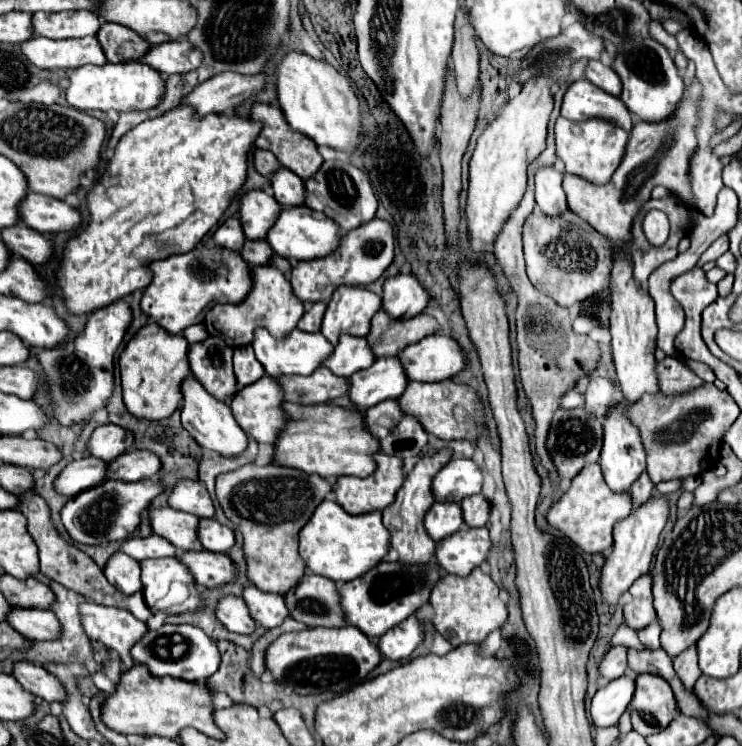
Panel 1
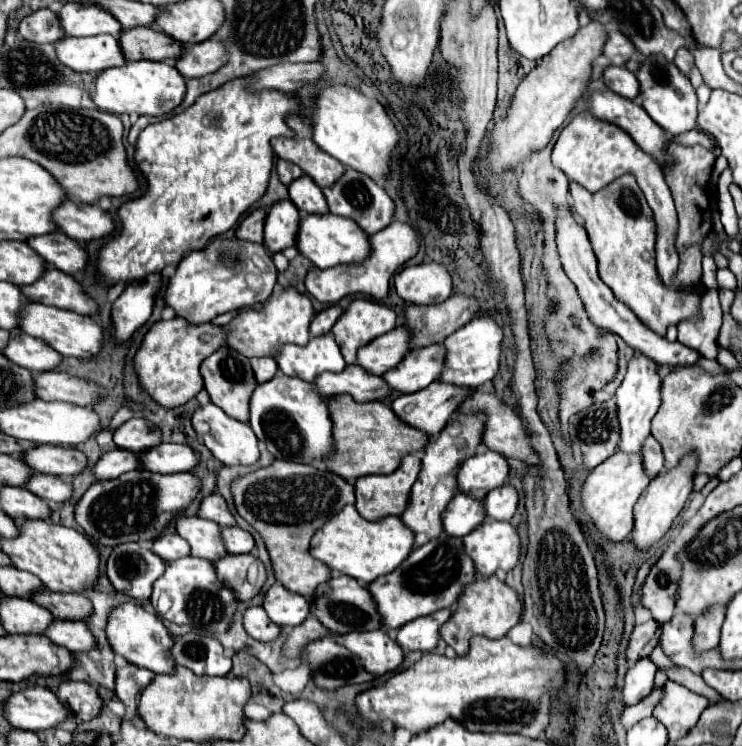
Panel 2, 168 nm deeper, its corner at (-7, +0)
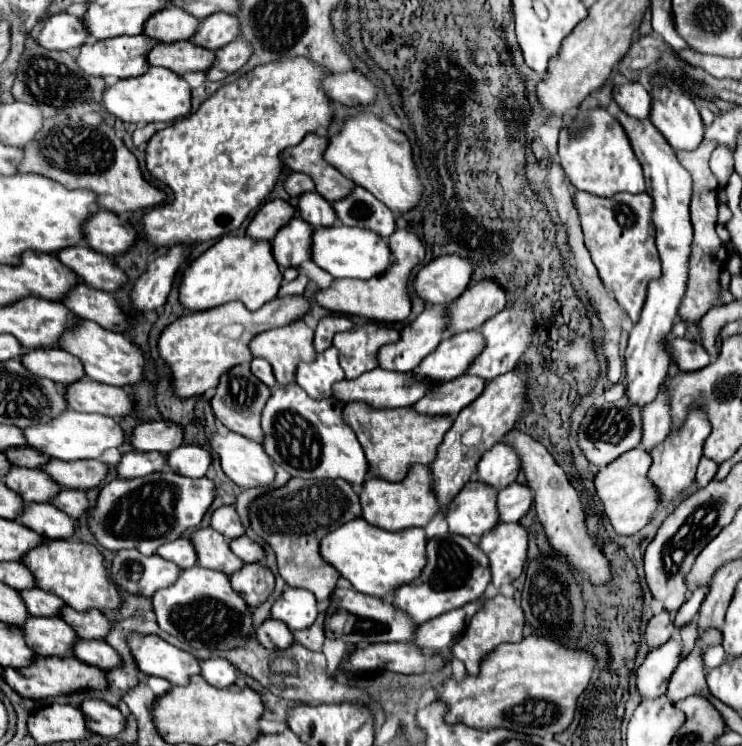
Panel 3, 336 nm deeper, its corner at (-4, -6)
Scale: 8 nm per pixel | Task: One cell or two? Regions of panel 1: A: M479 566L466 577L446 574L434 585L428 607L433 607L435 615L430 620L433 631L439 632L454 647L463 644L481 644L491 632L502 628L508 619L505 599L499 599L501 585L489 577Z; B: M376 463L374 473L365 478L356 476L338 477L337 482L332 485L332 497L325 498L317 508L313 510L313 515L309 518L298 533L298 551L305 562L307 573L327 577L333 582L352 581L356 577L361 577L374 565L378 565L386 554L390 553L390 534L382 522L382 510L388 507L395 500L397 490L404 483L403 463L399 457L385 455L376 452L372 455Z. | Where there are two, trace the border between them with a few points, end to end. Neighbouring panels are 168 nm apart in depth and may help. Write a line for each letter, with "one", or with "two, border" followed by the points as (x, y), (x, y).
A: one
B: two, border (332, 496), (350, 514), (361, 514), (375, 509), (381, 510)

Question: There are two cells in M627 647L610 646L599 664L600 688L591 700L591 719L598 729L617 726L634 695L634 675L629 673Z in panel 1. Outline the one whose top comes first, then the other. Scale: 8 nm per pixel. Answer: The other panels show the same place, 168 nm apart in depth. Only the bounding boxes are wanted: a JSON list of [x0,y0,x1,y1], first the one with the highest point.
[[599,646,629,686],[589,673,634,729]]

